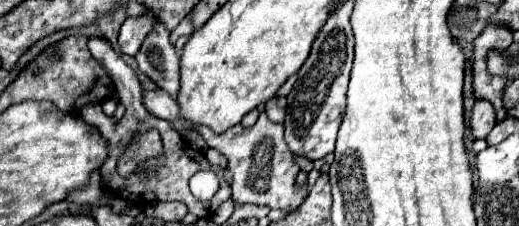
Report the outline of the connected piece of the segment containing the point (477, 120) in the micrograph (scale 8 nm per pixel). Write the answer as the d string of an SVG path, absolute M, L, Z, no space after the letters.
M477 100L471 112L471 120L469 120L469 128L471 128L471 136L473 140L479 138L487 138L487 134L491 132L491 128L495 126L495 110L487 100Z

